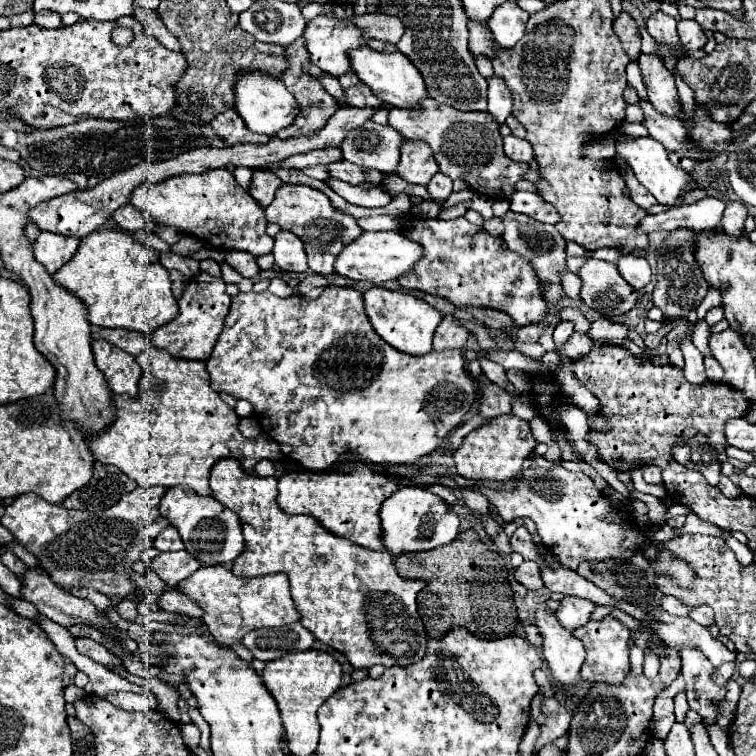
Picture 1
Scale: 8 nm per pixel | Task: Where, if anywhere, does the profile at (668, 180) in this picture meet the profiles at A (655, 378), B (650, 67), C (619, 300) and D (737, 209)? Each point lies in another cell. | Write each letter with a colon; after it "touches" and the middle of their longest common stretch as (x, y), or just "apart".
A: apart
B: apart
C: apart
D: apart

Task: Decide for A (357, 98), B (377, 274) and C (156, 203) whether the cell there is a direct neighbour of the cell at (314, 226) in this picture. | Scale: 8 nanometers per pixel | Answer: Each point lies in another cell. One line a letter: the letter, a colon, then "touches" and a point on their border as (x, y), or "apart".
A: apart
B: touches (341, 249)
C: touches (265, 215)

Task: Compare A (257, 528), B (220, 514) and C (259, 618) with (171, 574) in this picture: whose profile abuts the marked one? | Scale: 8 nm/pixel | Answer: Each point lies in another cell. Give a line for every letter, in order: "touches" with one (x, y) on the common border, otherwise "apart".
A: apart
B: touches (193, 556)
C: touches (188, 577)

